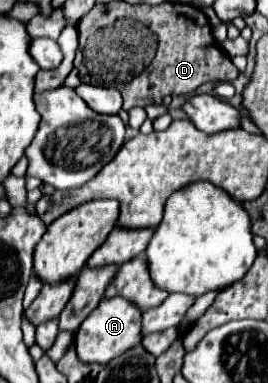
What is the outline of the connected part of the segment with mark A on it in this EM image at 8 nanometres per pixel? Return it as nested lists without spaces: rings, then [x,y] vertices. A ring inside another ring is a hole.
[[[121,296],[101,300],[99,306],[83,320],[75,334],[75,352],[83,364],[107,364],[125,350],[141,342],[141,312],[135,304]]]

